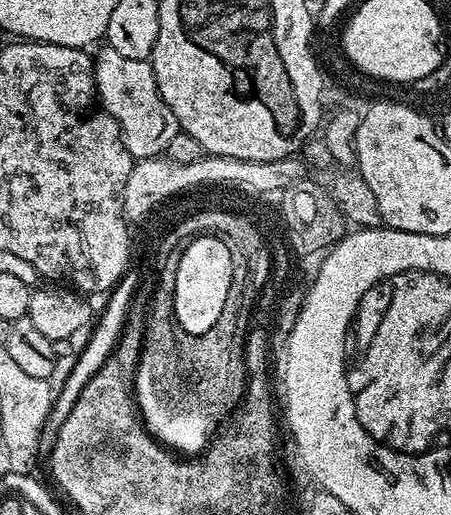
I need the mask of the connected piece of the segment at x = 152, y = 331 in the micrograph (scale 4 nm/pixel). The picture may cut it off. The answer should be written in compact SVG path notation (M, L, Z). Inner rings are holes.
M153 301L147 316L147 330L144 337L143 352L139 366L136 367L133 395L136 398L137 411L144 426L153 440L164 447L184 456L199 455L210 443L212 434L217 430L224 417L239 407L247 389L247 360L244 350L247 345L247 333L251 323L251 314L246 308L238 308L232 316L223 317L219 324L205 328L203 334L188 336L187 339L176 332L171 335L171 315L169 307ZM172 348L172 354L164 352Z

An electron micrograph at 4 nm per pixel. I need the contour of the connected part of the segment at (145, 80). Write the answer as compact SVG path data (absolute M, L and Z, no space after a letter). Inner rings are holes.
M107 46L101 48L101 52L94 56L96 93L104 111L118 122L120 136L124 139L124 151L131 154L133 161L167 153L170 138L180 131L180 123L158 90L151 63L148 60L122 58L118 50Z

